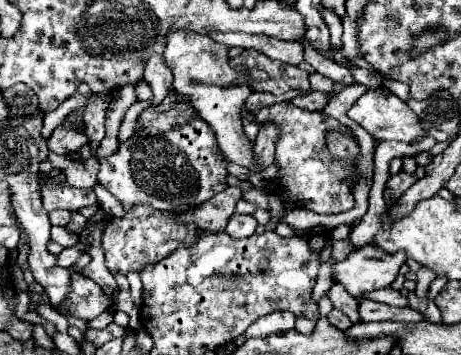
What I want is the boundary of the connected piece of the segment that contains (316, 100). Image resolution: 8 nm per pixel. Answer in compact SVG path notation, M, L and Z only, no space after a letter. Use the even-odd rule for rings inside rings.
M335 82L333 92L327 92L327 94L325 92L311 92L311 94L305 94L305 96L297 96L291 102L295 106L301 106L303 110L323 110L329 104L329 100L339 94L339 90L341 90L341 84Z

